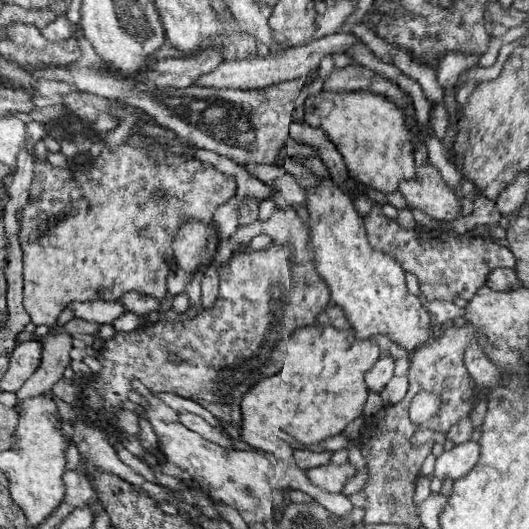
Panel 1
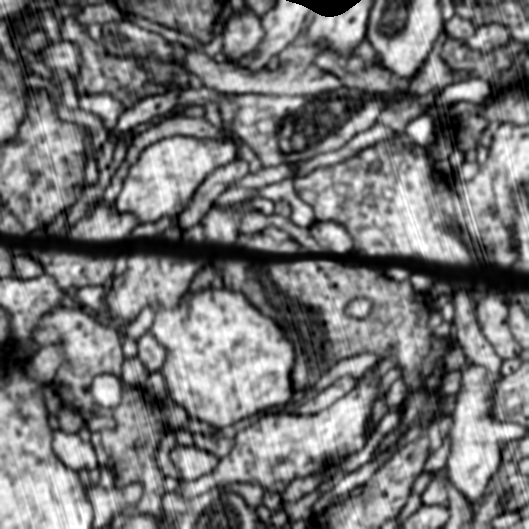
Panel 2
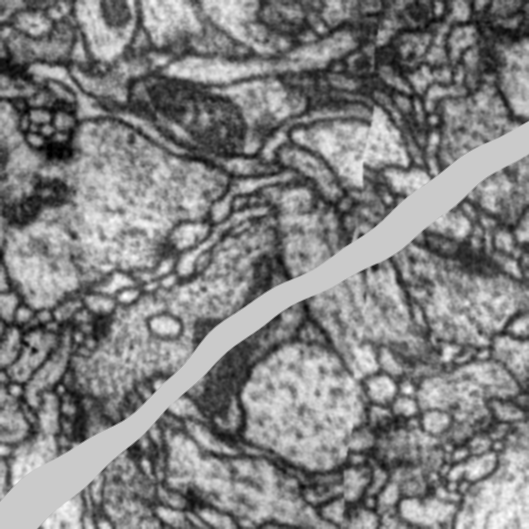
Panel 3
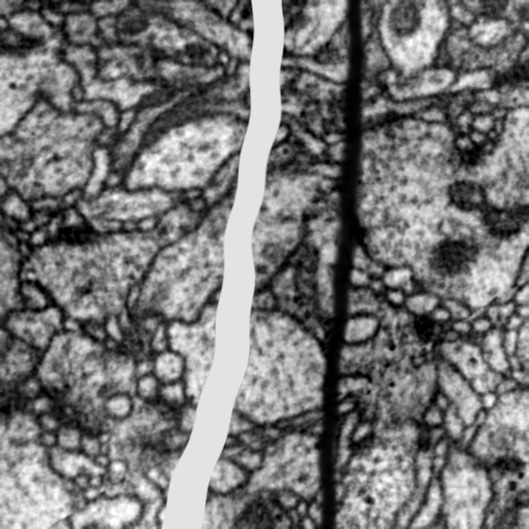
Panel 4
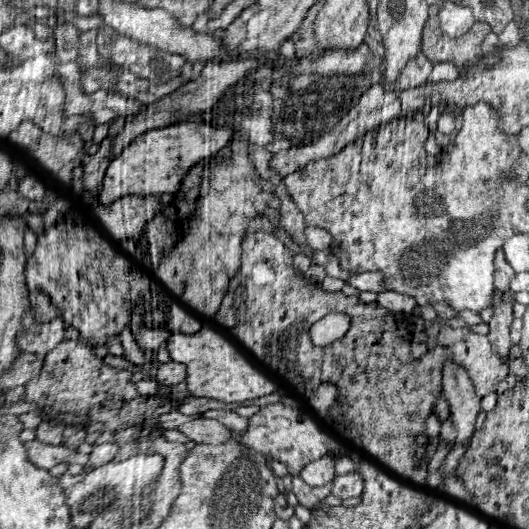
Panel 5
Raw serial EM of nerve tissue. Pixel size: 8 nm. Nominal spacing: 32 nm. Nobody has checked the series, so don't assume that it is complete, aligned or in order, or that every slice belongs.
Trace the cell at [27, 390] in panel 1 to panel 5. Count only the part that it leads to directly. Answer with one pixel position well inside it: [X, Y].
[464, 408]

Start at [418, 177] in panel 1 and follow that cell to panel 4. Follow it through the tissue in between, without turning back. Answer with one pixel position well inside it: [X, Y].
[124, 205]

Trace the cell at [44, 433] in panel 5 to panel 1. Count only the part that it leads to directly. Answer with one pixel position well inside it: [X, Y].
[462, 432]

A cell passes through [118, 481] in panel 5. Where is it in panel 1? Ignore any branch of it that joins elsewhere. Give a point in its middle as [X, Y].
[429, 510]

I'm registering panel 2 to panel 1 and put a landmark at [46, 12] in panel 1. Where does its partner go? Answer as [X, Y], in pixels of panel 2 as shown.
[474, 11]

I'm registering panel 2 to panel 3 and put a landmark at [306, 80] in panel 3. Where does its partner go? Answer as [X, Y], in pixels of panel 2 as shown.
[222, 99]

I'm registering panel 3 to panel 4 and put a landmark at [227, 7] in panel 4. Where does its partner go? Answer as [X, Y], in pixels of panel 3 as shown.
[330, 19]

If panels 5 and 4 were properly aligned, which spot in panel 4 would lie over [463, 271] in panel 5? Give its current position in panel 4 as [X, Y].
[488, 268]

